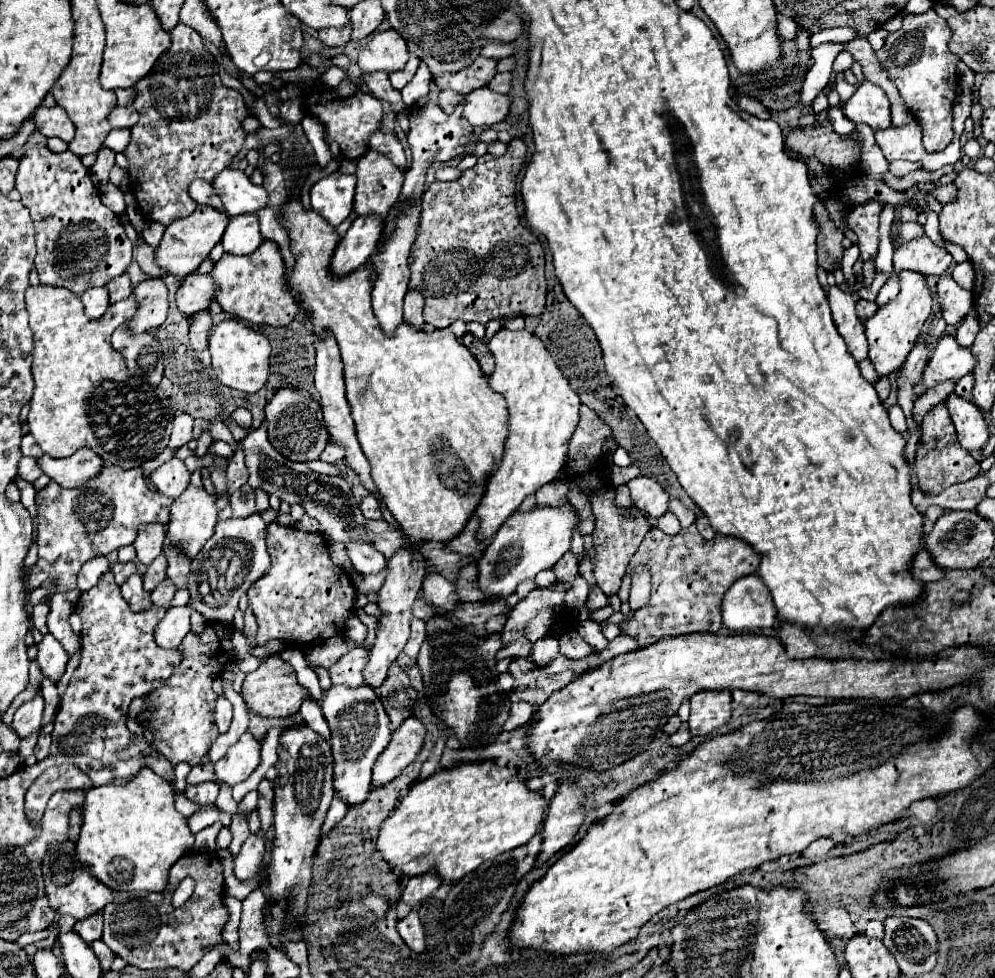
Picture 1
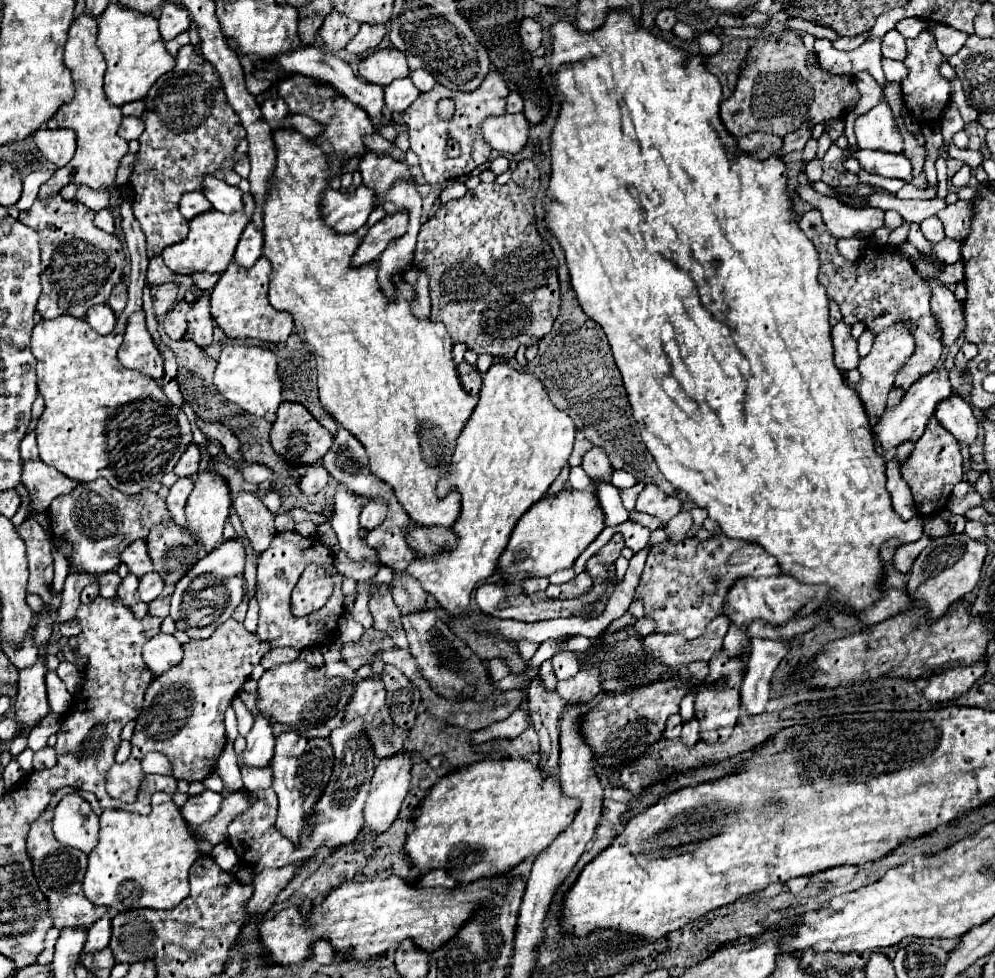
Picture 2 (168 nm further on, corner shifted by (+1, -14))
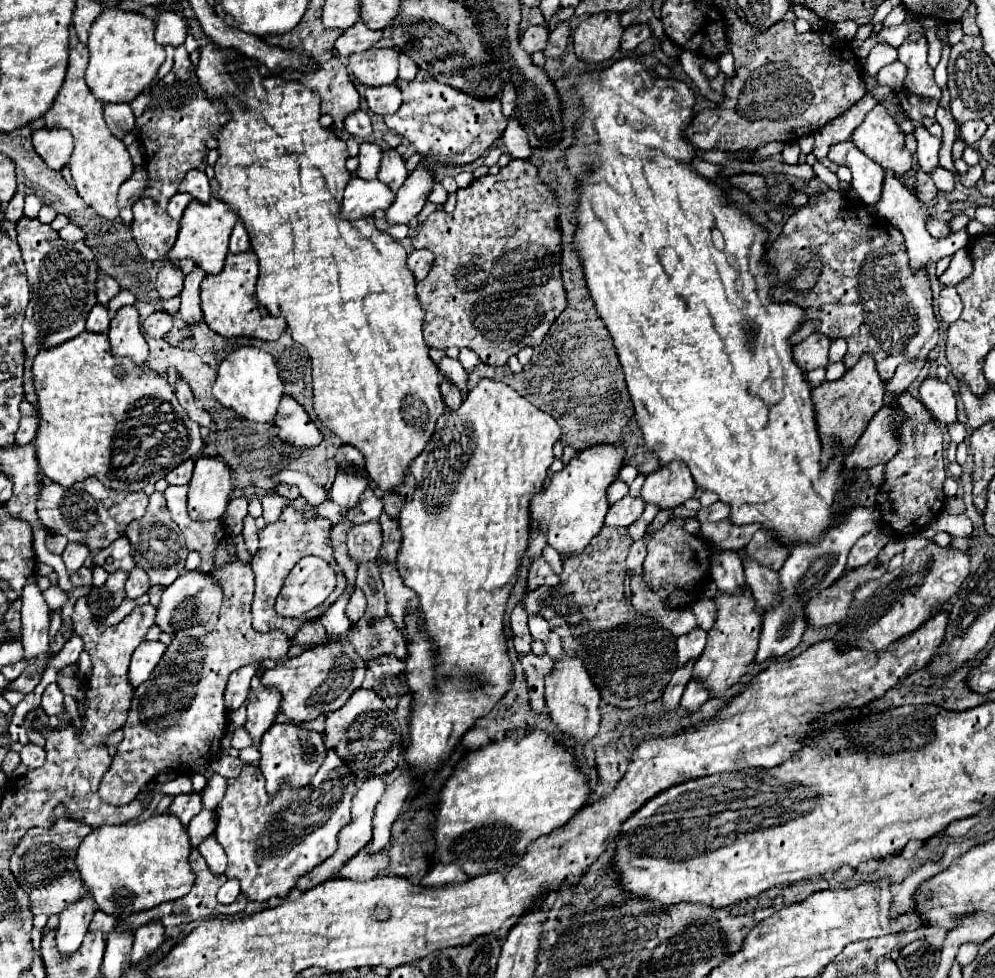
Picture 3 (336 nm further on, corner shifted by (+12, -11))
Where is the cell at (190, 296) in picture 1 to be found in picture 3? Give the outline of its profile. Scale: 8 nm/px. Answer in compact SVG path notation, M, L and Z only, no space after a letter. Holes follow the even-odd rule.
M156 311L142 325L144 325L144 331L150 337L162 339L170 331L170 327L172 327L172 317L168 313L164 313L164 311Z

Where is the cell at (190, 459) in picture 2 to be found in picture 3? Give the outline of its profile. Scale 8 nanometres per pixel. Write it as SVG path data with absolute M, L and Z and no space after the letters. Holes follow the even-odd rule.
M186 461L184 465L180 465L172 473L168 473L166 481L168 481L168 485L188 485L192 479L192 471L194 471L194 461Z

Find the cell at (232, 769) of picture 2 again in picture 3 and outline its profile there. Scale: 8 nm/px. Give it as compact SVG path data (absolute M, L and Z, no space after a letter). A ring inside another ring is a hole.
M212 775L212 779L208 781L206 789L202 791L202 805L204 809L210 809L214 811L218 807L218 803L222 801L224 797L224 789L226 789L226 779L220 777L220 775Z

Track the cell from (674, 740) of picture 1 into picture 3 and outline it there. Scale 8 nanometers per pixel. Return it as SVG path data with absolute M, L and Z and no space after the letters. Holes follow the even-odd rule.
M692 679L692 681L688 683L684 695L682 695L680 705L682 705L684 709L688 709L688 711L696 711L708 697L710 697L708 689L706 689L698 679Z

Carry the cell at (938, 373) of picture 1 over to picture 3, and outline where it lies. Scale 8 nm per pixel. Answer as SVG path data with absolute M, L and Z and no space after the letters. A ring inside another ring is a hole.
M884 405L870 421L856 447L844 457L844 467L868 471L874 465L886 465L900 447L892 437L892 405Z

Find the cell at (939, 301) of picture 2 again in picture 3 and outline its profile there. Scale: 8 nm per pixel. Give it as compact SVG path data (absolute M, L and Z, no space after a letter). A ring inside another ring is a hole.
M886 173L884 177L884 185L882 185L882 197L876 203L876 211L878 215L882 215L884 219L888 219L896 229L900 229L904 233L906 239L906 249L908 249L908 257L910 257L910 265L914 269L922 269L928 267L930 263L936 263L938 259L946 257L946 255L954 255L960 247L968 245L968 233L966 229L956 231L952 235L948 235L946 239L934 239L928 231L926 231L926 207L924 203L912 195L908 189L904 189L902 181L896 179L892 173Z

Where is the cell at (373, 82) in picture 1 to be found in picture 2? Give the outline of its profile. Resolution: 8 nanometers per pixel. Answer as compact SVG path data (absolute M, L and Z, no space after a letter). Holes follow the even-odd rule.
M301 46L295 52L289 52L287 56L279 56L279 64L283 64L283 68L287 68L287 72L299 72L299 74L305 74L305 76L311 76L311 78L319 78L323 82L329 82L339 94L347 96L351 102L355 102L357 106L361 106L363 110L367 110L367 114L371 116L375 131L378 132L382 125L390 124L390 120L381 112L383 106L385 106L383 88L377 86L377 84L359 80L353 74L351 66L347 62L343 62L339 56L327 54L327 52L323 52L321 48L315 48L315 46Z

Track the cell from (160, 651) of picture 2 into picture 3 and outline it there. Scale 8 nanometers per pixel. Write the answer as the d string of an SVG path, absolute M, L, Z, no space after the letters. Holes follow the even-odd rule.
M142 641L134 655L132 655L132 663L128 669L128 681L132 683L132 687L136 689L142 681L148 679L148 675L152 673L152 669L158 665L158 661L162 659L166 651L166 645L160 641Z

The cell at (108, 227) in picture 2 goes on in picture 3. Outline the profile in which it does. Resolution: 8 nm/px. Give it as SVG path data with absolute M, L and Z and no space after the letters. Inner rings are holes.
M68 223L66 227L62 227L62 229L58 231L58 235L60 235L62 239L66 239L66 241L82 241L82 239L84 239L84 233L82 233L82 229L74 227L72 223Z

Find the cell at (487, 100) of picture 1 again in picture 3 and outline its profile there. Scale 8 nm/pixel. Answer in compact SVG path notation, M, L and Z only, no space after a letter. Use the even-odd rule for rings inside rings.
M508 119L508 127L506 127L502 139L504 139L504 147L508 149L512 159L524 159L526 161L532 157L532 147L528 143L528 135L520 127L518 121Z

